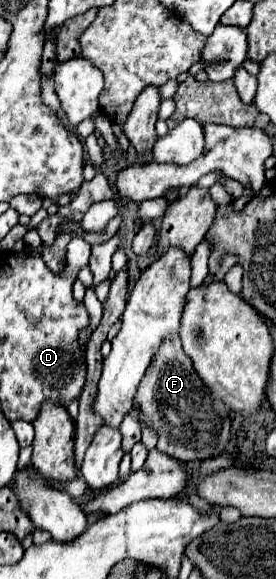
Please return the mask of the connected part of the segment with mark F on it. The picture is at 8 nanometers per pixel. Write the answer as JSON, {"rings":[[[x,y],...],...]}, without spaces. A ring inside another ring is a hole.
{"rings":[[[179,335],[167,337],[167,341],[163,341],[159,347],[159,353],[155,353],[135,393],[135,407],[141,413],[141,421],[157,431],[157,449],[181,463],[221,455],[229,443],[229,411],[223,401],[211,395],[207,385],[193,369],[191,359],[183,351]]]}

